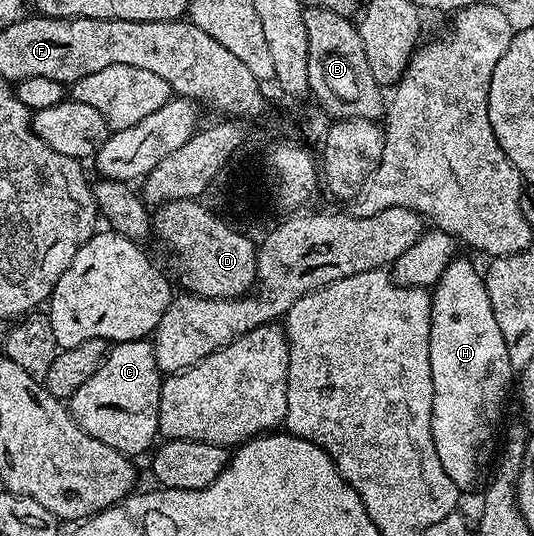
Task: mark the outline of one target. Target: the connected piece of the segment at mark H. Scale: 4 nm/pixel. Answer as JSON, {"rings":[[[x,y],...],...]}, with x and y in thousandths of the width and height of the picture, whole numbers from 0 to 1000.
{"rings":[[[850,483],[830,506],[818,530],[807,539],[811,571],[807,573],[807,625],[803,627],[803,668],[807,670],[807,707],[811,709],[811,772],[807,774],[807,804],[815,819],[815,843],[822,849],[822,864],[830,864],[830,879],[845,886],[845,901],[852,901],[858,916],[886,912],[893,903],[903,903],[901,888],[908,873],[918,868],[927,853],[923,821],[931,815],[931,799],[938,793],[938,776],[946,771],[946,739],[953,733],[953,716],[963,716],[964,692],[957,685],[957,670],[949,670],[949,640],[942,640],[942,623],[934,618],[934,603],[927,603],[927,580],[919,580],[919,558],[912,550],[912,535],[903,504],[891,502],[878,487]]]}

